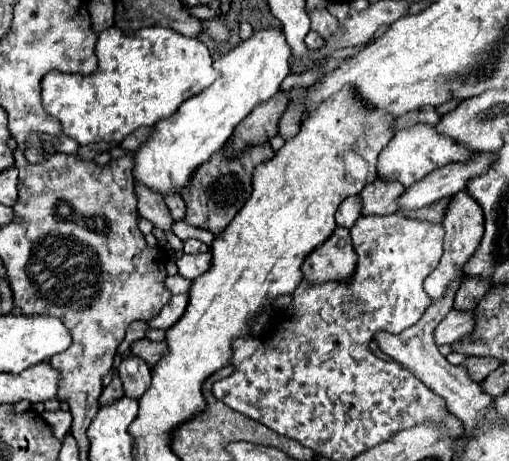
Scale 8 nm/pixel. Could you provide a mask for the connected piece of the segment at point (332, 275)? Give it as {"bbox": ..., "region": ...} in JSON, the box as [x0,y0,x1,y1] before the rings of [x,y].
{"bbox":[302,228,356,282],"region":[[[336,228],[330,238],[312,250],[304,264],[302,274],[310,282],[326,282],[326,280],[344,280],[350,278],[356,264],[356,252],[350,242],[350,234],[346,228]]]}

